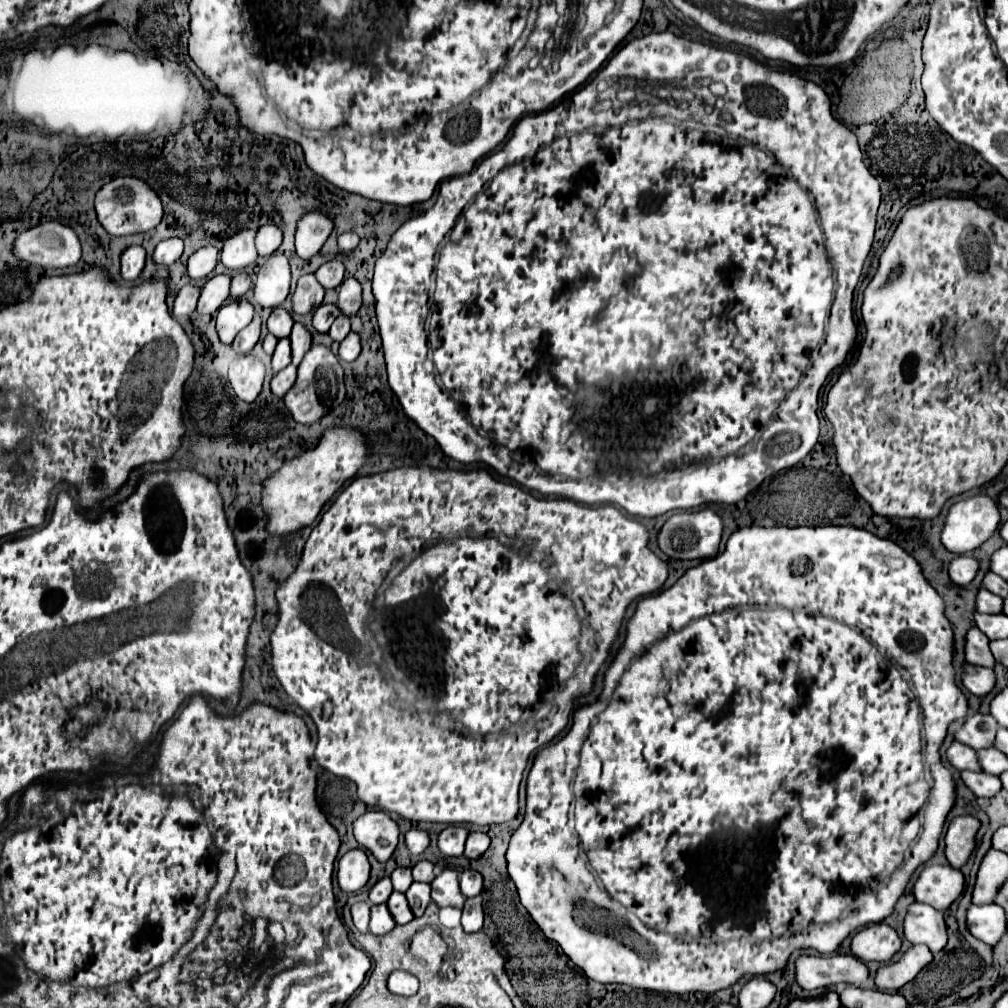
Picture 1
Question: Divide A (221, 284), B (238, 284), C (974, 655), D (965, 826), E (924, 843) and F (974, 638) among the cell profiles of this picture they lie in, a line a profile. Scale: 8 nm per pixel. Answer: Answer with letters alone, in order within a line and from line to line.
A
B
C F
D
E

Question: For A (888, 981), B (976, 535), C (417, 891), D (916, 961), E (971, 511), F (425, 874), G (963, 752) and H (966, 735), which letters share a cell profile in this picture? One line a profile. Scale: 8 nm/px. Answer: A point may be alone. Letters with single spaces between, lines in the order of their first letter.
A D
B E
C
F
G
H

